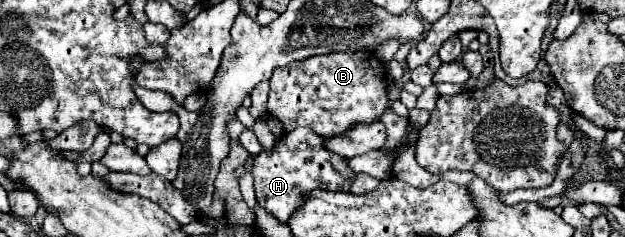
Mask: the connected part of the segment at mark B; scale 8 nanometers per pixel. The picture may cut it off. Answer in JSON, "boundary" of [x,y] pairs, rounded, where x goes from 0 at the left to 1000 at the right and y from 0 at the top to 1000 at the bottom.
{"boundary":[[[547,219],[490,245],[461,270],[458,287],[442,287],[432,329],[429,481],[445,498],[458,557],[467,557],[480,532],[493,532],[515,574],[544,574],[570,523],[595,523],[598,506],[605,506],[605,489],[611,489],[618,447],[618,295],[614,270],[592,219]]]}

